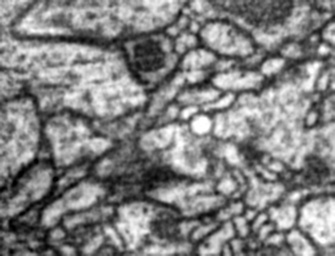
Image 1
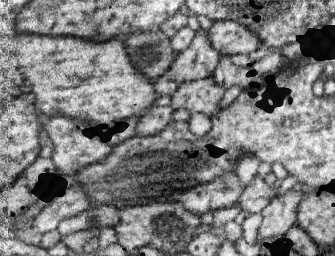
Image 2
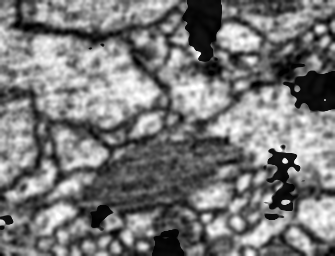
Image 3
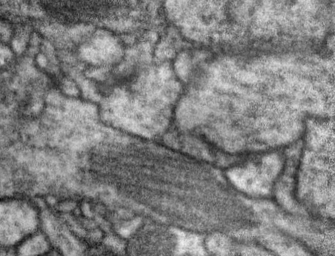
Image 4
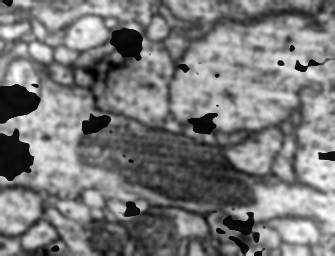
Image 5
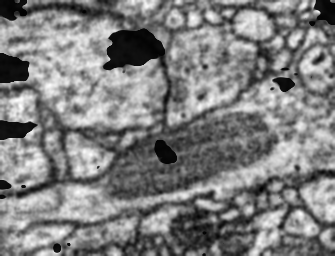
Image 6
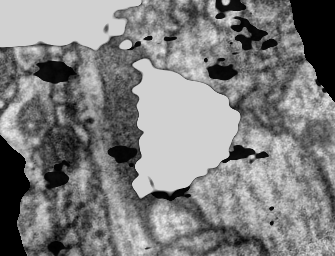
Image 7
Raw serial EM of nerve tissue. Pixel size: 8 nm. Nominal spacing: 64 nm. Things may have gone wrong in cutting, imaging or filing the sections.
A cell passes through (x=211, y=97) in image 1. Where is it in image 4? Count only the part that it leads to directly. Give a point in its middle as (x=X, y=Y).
(x=146, y=113)

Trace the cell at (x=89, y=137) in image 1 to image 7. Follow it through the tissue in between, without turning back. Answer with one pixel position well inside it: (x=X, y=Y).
(x=164, y=221)

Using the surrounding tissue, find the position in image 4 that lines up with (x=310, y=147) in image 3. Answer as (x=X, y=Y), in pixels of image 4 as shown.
(x=25, y=156)

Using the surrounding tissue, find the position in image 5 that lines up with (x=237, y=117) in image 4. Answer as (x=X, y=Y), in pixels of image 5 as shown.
(x=233, y=95)

